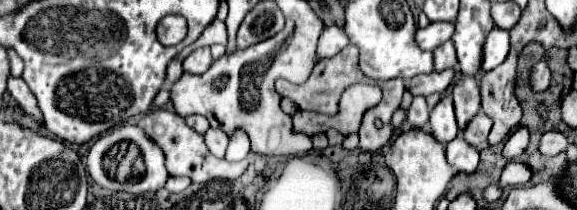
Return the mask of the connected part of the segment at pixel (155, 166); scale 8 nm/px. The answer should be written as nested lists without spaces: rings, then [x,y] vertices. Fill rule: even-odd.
[[[141,135],[141,139],[135,141],[135,145],[143,151],[145,161],[145,177],[141,177],[139,183],[135,183],[135,193],[159,191],[169,177],[165,171],[165,159],[161,147],[155,145],[153,139],[149,139],[147,135]]]

